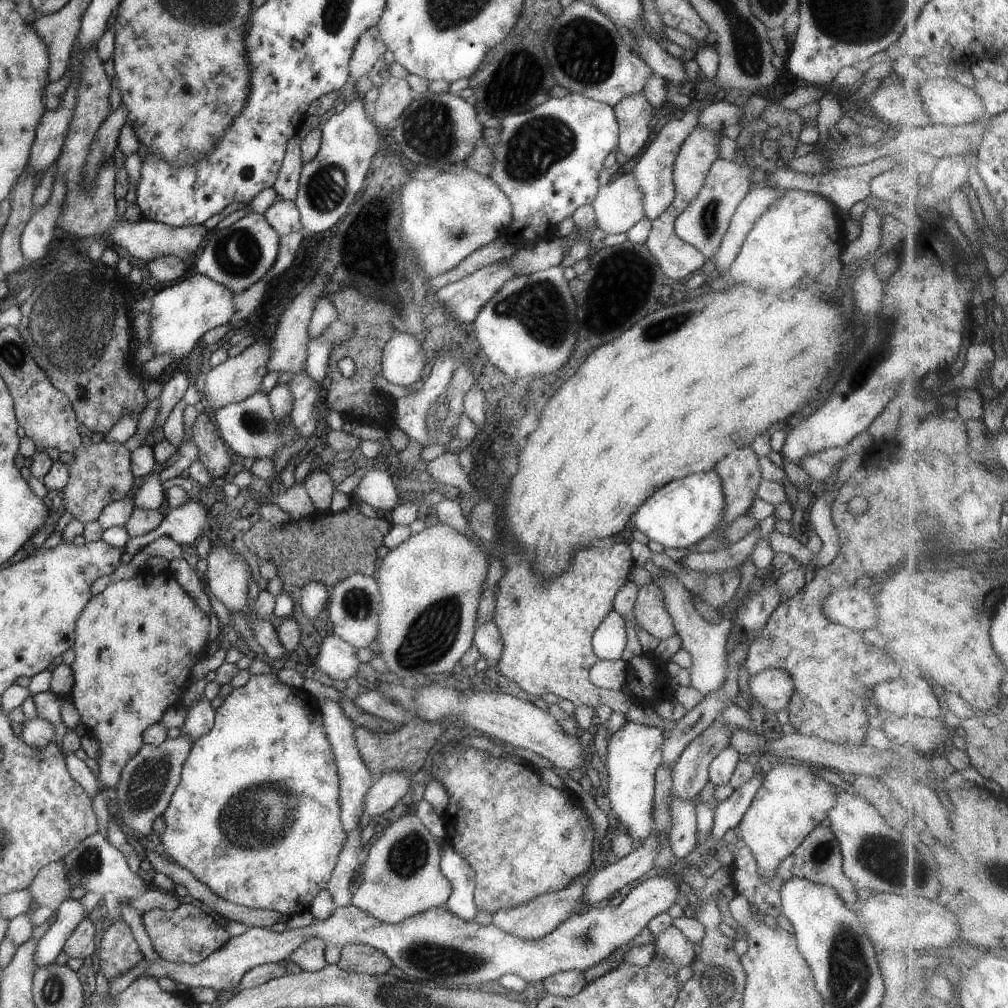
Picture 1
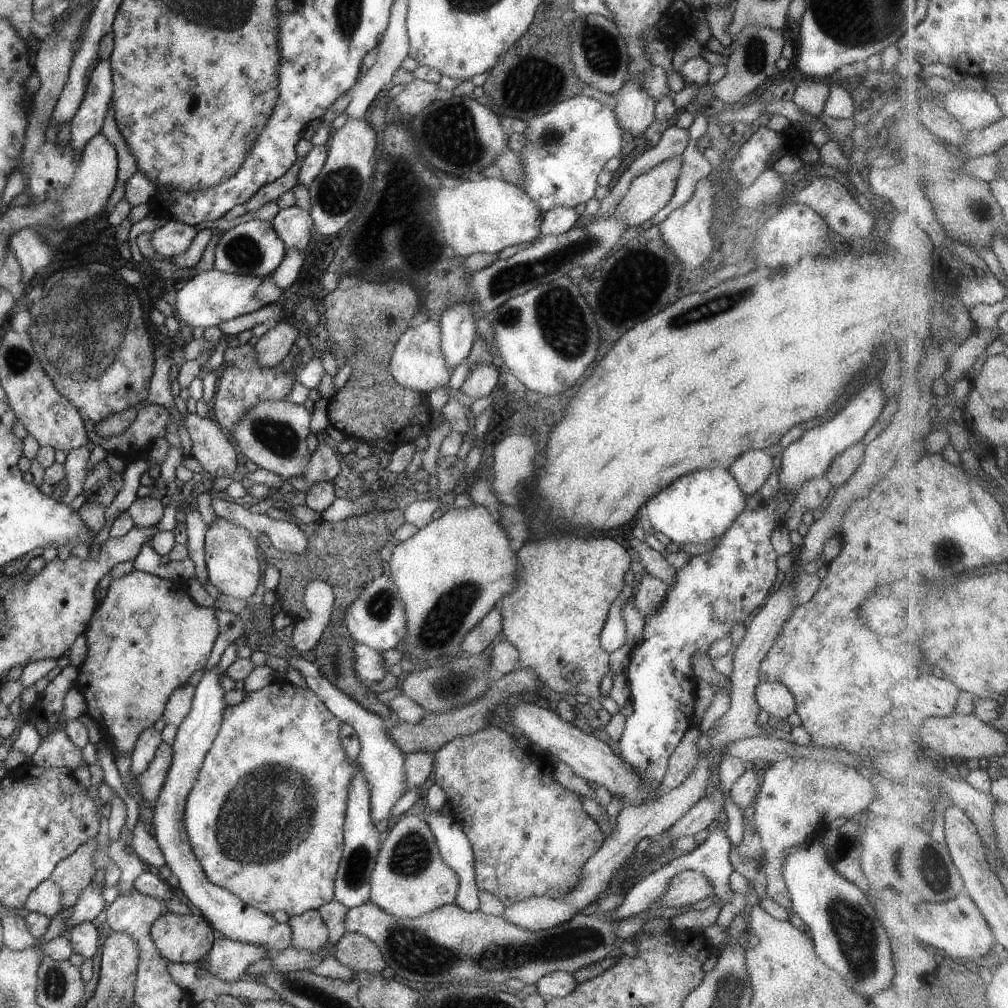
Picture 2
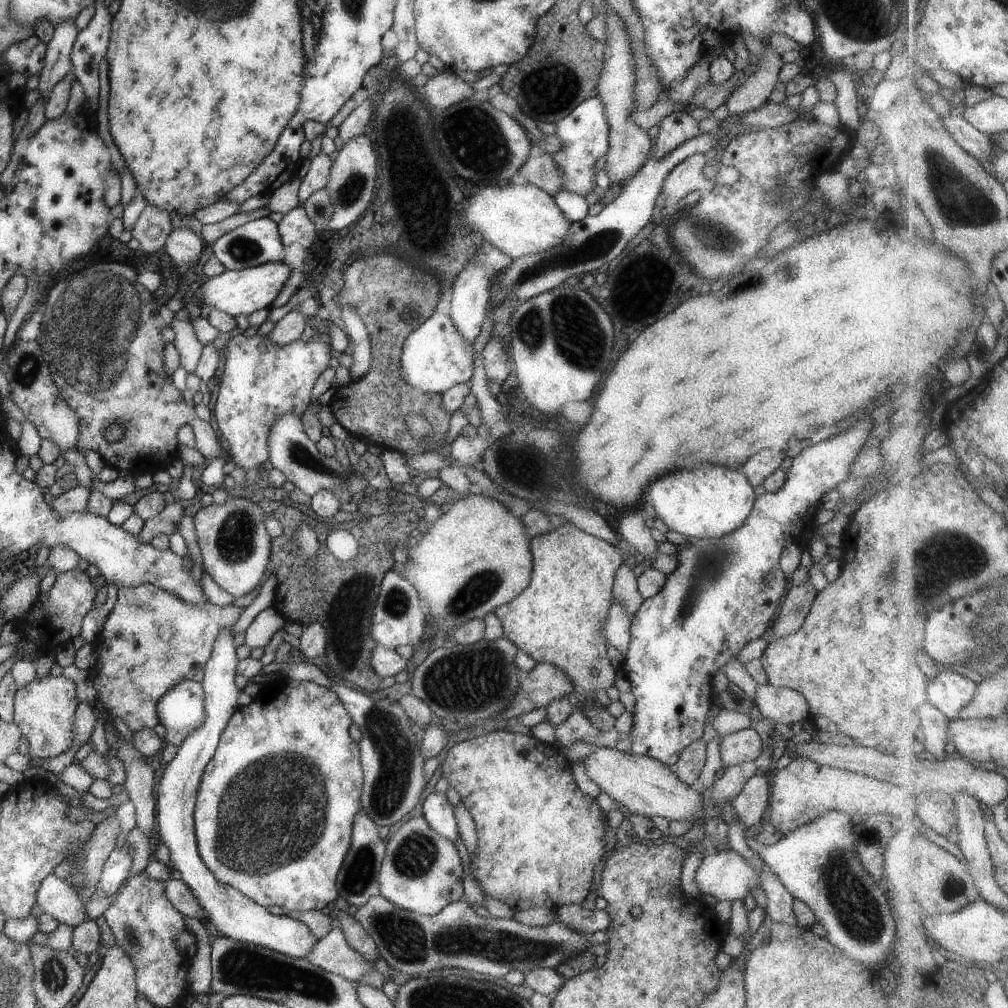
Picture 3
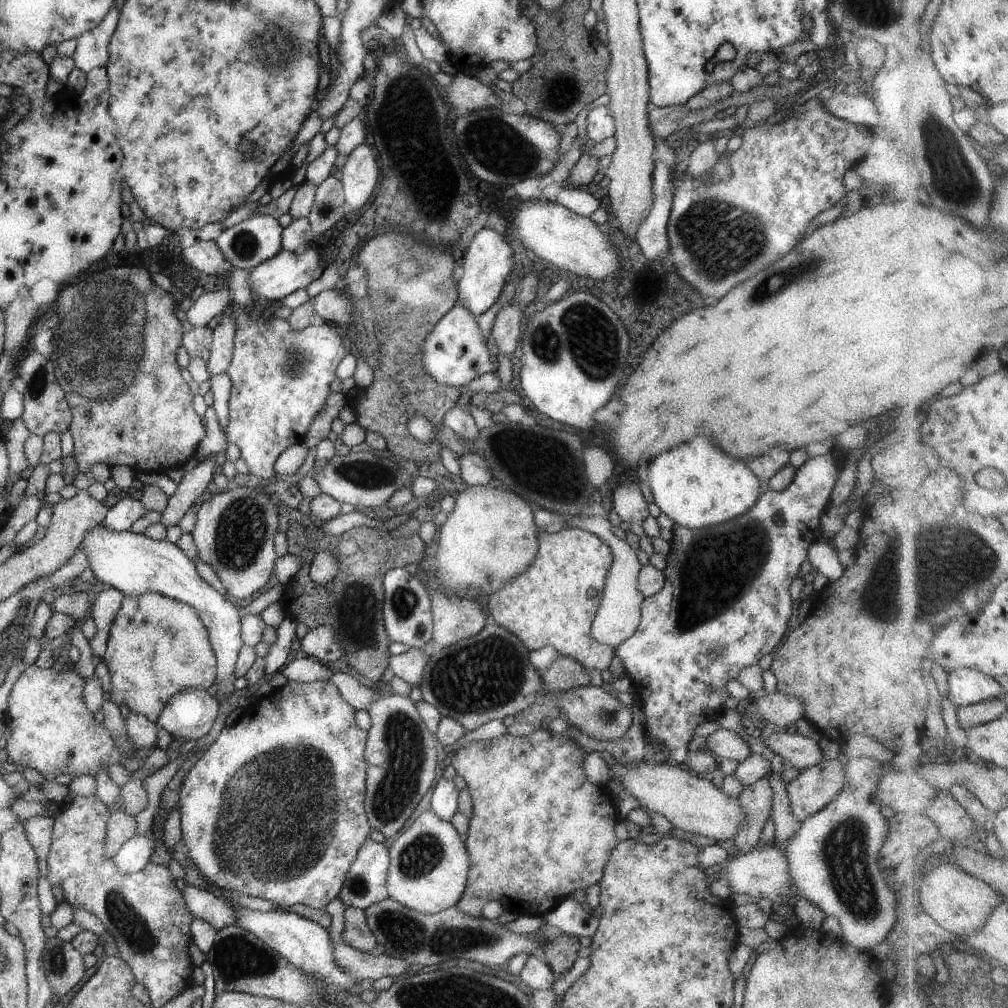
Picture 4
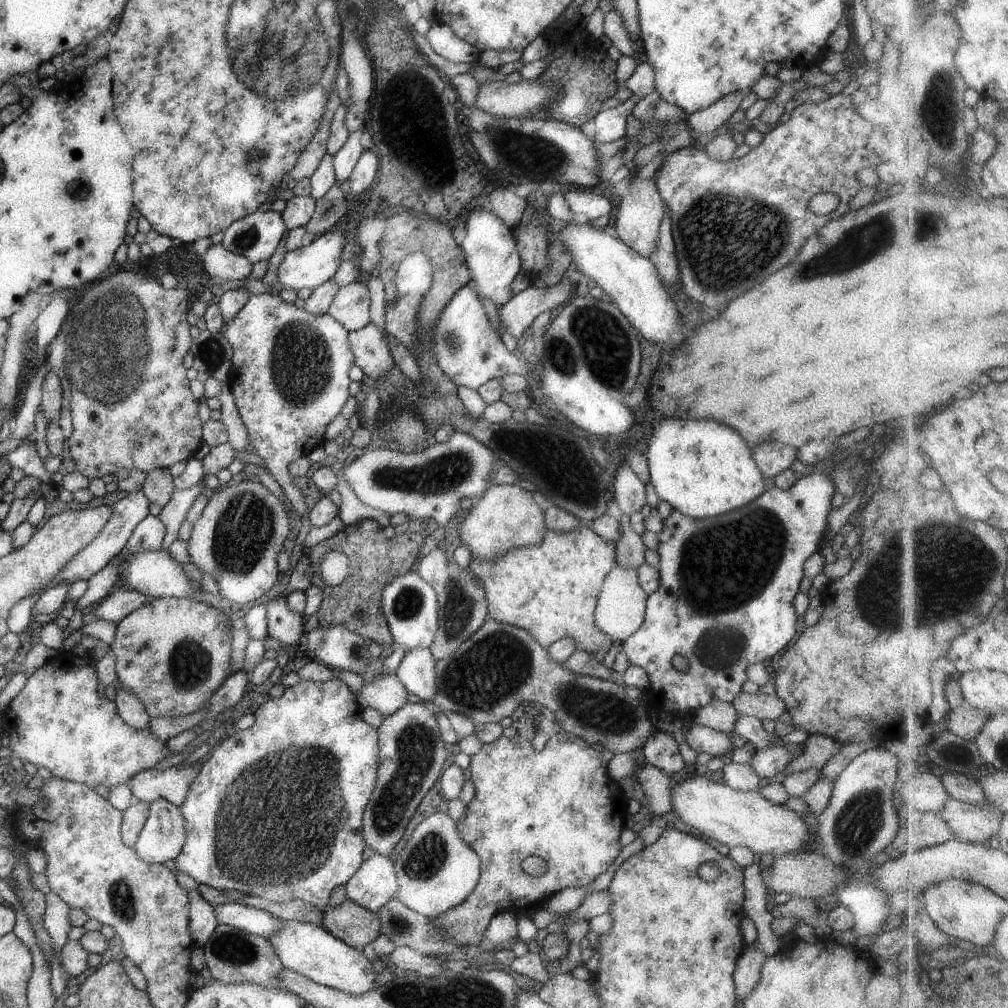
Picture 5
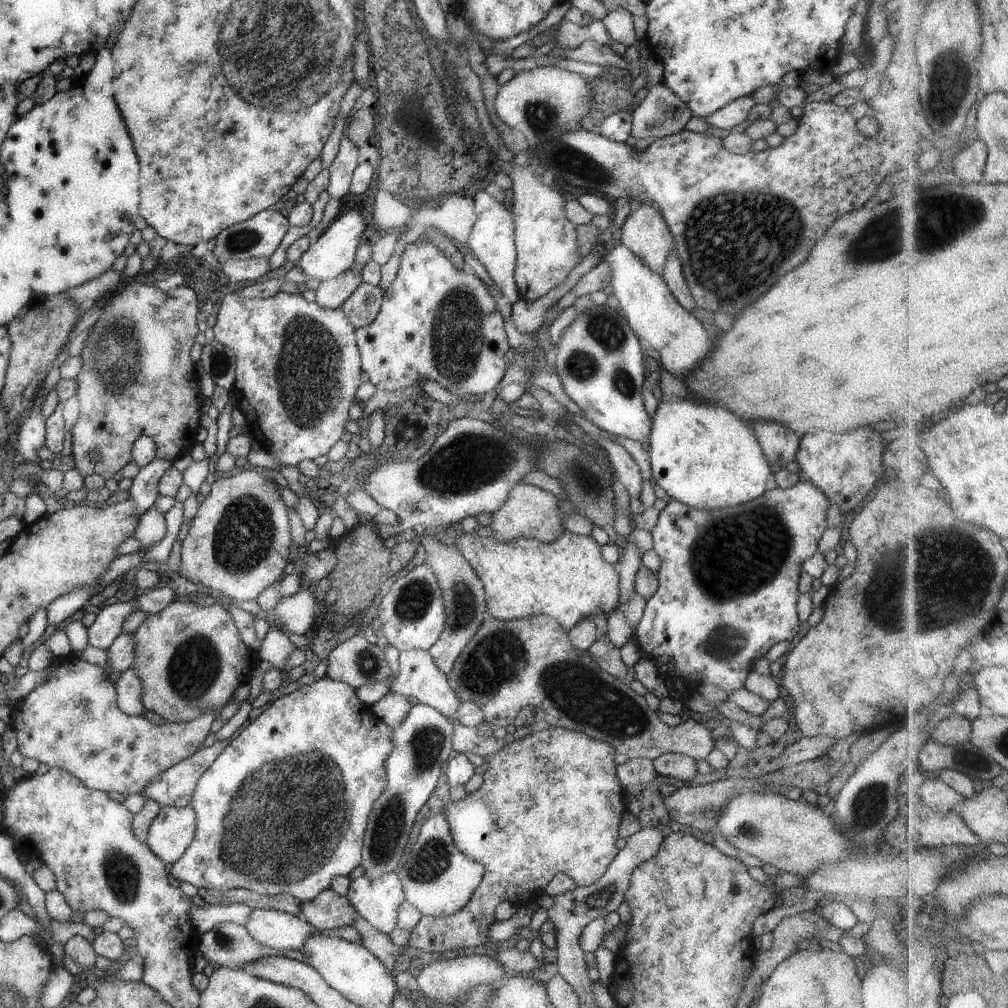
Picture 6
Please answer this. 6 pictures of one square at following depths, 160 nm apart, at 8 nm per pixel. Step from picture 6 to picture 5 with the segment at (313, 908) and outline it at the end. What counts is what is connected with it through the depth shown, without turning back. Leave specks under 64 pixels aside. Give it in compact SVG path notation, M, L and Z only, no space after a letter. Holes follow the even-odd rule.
M347 898L336 905L325 905L321 908L321 912L320 926L355 949L361 950L365 944L372 942L380 934L378 914L355 904Z

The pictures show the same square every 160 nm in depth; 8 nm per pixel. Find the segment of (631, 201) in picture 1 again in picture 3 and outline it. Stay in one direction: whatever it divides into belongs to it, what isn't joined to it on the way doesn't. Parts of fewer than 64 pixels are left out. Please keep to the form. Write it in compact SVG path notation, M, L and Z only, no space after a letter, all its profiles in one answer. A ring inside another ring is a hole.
M695 153L679 161L662 180L660 193L664 199L672 202L687 196L693 190L701 193L712 191L716 184L706 179L701 171L705 163L703 153Z

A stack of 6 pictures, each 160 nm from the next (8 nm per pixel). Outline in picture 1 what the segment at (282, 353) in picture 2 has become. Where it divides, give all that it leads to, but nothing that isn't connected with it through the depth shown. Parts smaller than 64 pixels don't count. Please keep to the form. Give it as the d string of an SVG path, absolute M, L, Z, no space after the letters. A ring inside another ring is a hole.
M254 340L251 345L245 348L235 357L227 357L225 362L215 367L211 367L209 372L204 375L205 390L203 397L207 399L209 406L209 414L219 407L229 403L238 403L245 400L257 391L257 386L261 382L261 378L268 371L266 369L267 361L270 357L270 348L267 340Z

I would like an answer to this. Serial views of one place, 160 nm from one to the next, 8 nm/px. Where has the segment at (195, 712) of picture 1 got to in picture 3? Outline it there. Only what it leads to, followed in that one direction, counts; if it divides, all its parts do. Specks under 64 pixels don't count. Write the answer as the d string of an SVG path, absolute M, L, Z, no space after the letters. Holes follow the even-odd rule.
M229 627L219 629L215 635L212 649L204 664L204 673L200 680L204 694L204 721L199 728L190 732L184 742L177 746L178 751L167 763L167 767L159 780L157 788L157 804L155 805L155 831L169 848L169 868L177 870L180 879L186 884L190 893L203 908L210 927L233 940L254 944L269 950L296 958L305 959L313 945L319 940L300 920L285 915L272 915L256 902L248 899L235 888L220 883L203 864L196 847L194 820L192 817L197 787L205 764L213 756L221 731L235 712L237 696L242 689L236 687L234 678L237 674L236 644L234 634Z

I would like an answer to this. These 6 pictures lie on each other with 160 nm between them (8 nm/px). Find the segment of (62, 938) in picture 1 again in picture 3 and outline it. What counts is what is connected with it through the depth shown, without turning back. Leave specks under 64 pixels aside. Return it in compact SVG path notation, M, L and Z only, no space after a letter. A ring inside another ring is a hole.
M126 843L115 847L103 863L94 896L110 897L115 893L126 880L133 859L132 849Z

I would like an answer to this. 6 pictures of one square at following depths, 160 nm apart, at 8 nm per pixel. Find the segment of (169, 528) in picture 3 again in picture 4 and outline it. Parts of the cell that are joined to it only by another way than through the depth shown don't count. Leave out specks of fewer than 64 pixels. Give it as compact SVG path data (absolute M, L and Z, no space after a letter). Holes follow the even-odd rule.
M207 455L193 468L184 472L182 479L177 483L176 491L166 502L165 510L161 513L159 522L167 528L177 525L182 514L195 502L195 499L204 494L209 481L212 480L215 468L215 456Z

